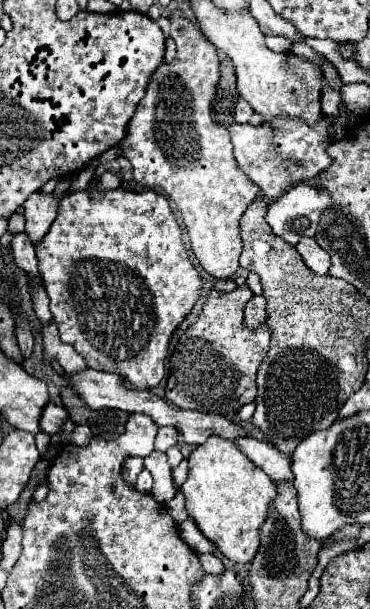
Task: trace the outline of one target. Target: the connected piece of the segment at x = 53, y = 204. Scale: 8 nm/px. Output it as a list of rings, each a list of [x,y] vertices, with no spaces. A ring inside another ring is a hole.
[[[41,192],[31,194],[29,200],[23,204],[27,218],[25,234],[33,246],[39,244],[39,240],[43,240],[43,236],[47,234],[49,226],[57,216],[57,206],[59,206],[59,198],[55,198],[53,194],[45,196]]]

